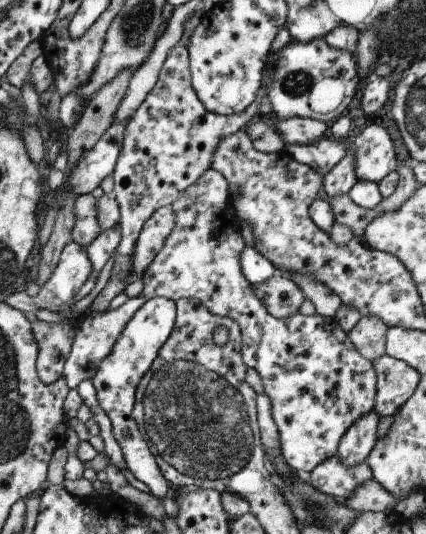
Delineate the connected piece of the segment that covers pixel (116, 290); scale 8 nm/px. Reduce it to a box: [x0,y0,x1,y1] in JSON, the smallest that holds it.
[92,46,270,314]

